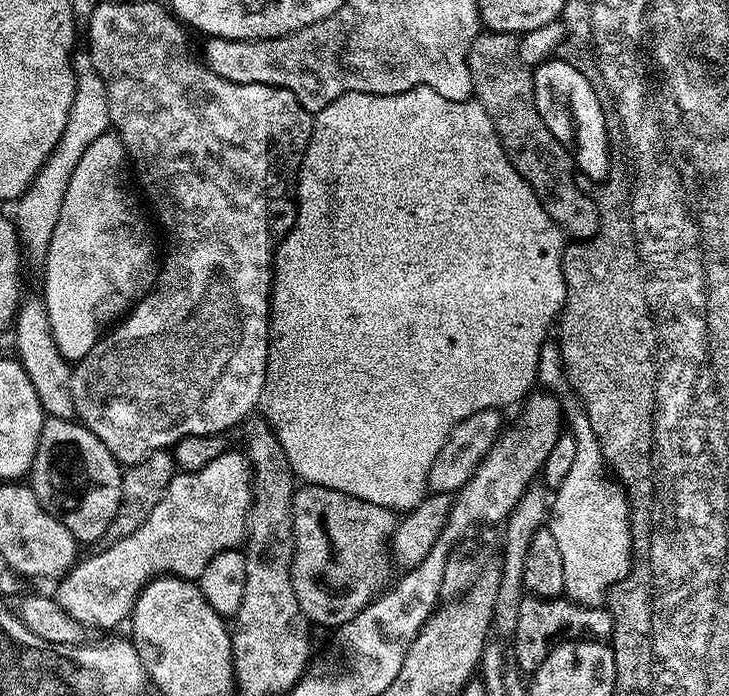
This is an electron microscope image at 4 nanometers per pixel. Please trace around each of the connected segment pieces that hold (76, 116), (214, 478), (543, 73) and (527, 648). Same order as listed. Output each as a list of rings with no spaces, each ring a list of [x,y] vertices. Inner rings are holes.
[[[80,50],[80,53],[77,51],[73,55],[72,69],[76,71],[76,89],[74,102],[70,102],[70,114],[66,114],[62,138],[58,138],[58,146],[54,146],[30,186],[14,204],[14,221],[23,255],[37,262],[48,258],[50,238],[54,238],[54,226],[58,226],[58,214],[62,214],[62,198],[66,198],[66,186],[70,186],[70,178],[78,167],[82,154],[86,154],[86,149],[90,147],[90,142],[94,142],[94,138],[109,135],[112,122],[106,86],[94,70],[87,51]]]
[[[226,450],[218,458],[214,458],[214,462],[210,462],[210,466],[206,466],[197,472],[180,472],[173,476],[170,486],[164,491],[164,497],[158,502],[158,506],[154,506],[154,510],[150,510],[150,518],[146,518],[146,522],[142,522],[142,526],[138,526],[138,530],[134,530],[134,534],[130,534],[126,538],[122,538],[122,542],[114,542],[113,544],[101,547],[101,552],[96,552],[93,556],[81,559],[72,565],[67,573],[59,577],[60,584],[54,591],[54,599],[56,603],[62,606],[62,610],[74,617],[80,624],[96,628],[116,628],[120,623],[127,621],[132,615],[132,608],[136,605],[136,598],[140,595],[140,591],[150,583],[161,576],[179,576],[182,580],[199,581],[200,575],[206,570],[206,566],[215,556],[223,552],[230,552],[239,549],[246,540],[246,529],[248,527],[248,510],[252,506],[252,482],[250,479],[250,466],[243,455],[240,456],[232,450]]]
[[[553,58],[545,64],[535,65],[532,73],[534,86],[534,102],[538,106],[538,114],[542,122],[562,142],[572,154],[579,175],[588,180],[603,182],[608,179],[608,131],[604,125],[604,110],[600,100],[595,97],[590,83],[564,60]]]
[[[525,595],[518,606],[517,626],[510,637],[510,656],[521,673],[531,674],[548,656],[552,645],[565,634],[572,638],[608,638],[612,635],[612,613],[607,607],[581,606],[567,598]]]

